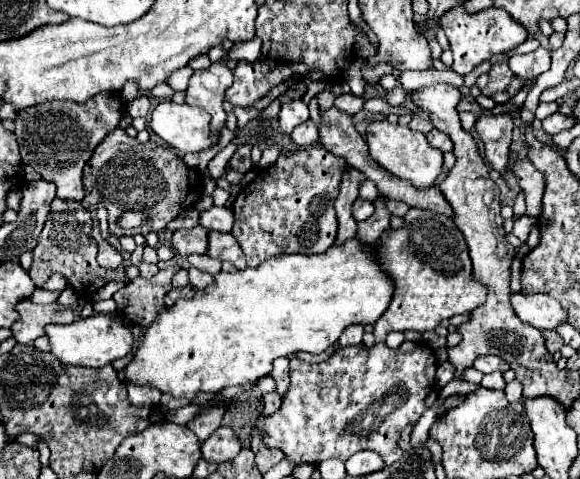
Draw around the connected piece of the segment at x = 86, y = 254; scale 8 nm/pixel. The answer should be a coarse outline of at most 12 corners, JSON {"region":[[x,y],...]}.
{"region":[[68,200],[50,214],[32,250],[30,278],[60,272],[90,298],[108,280],[90,232],[68,232]]}

